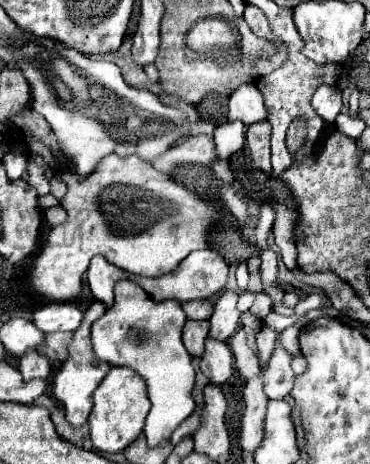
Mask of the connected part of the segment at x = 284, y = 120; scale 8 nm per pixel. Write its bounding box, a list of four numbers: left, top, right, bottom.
[256,21,344,177]

